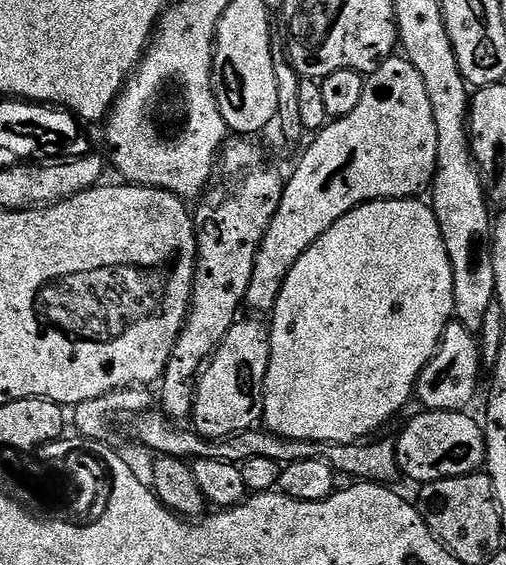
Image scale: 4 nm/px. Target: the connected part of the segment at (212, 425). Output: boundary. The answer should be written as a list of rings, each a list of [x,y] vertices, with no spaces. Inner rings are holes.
[[[240,318],[233,325],[233,329],[229,329],[229,333],[211,356],[210,363],[199,376],[199,388],[195,391],[193,427],[207,439],[224,439],[242,431],[254,431],[263,418],[263,390],[271,356],[271,329],[264,320],[263,323],[259,320],[262,318],[251,318],[255,319]]]

